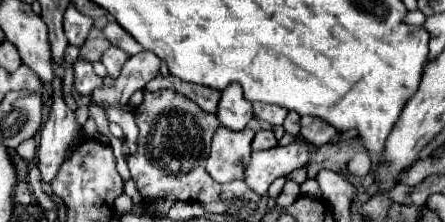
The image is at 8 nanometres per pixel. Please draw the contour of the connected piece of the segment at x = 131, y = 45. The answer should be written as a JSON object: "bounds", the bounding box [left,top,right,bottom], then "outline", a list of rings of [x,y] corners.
{"bounds":[104,22,144,54],"outline":[[[116,22],[104,26],[104,36],[110,40],[112,46],[118,46],[118,48],[122,48],[122,50],[128,52],[128,54],[138,54],[138,52],[144,50],[142,44],[138,44],[138,42],[136,42],[126,30],[122,30]]]}

